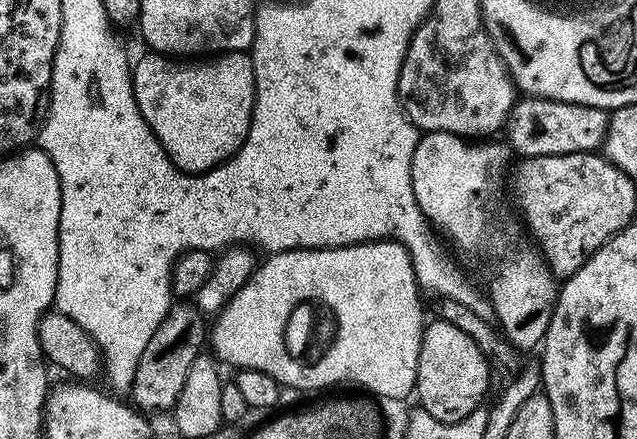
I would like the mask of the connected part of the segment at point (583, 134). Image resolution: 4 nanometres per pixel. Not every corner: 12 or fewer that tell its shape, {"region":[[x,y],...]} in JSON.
{"region":[[524,95],[506,122],[521,158],[591,153],[609,110]]}

